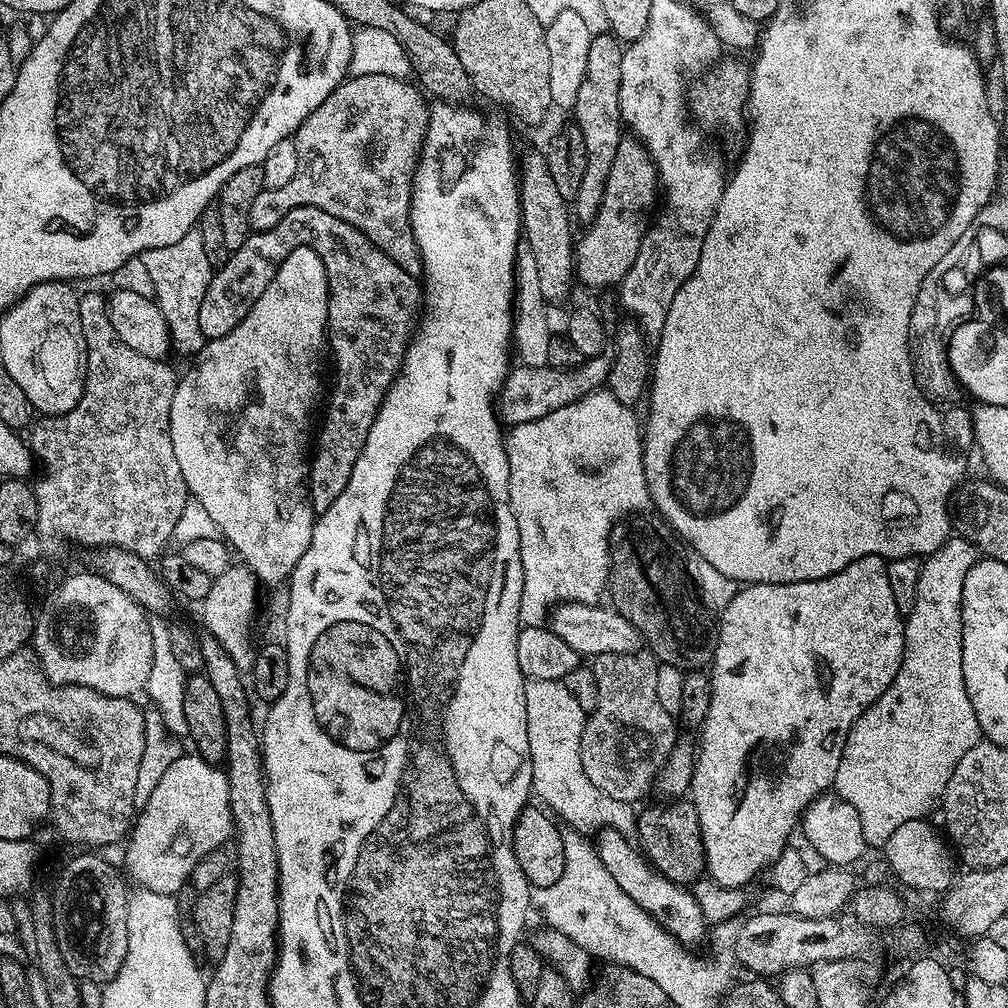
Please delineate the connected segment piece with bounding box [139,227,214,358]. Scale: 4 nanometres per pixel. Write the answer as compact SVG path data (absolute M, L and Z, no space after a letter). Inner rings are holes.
M199 227L191 228L170 246L146 250L139 257L150 274L150 282L154 284L154 299L168 327L168 337L172 340L171 351L180 356L195 357L206 343L206 337L198 326L198 306L202 306L202 298L206 298L206 286L210 286L214 271L206 259Z

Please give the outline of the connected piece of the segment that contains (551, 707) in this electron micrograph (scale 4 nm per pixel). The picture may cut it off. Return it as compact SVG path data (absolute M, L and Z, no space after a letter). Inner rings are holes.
M528 680L524 693L532 791L537 797L540 795L539 803L575 832L597 834L603 828L613 828L624 837L631 837L636 830L637 809L618 798L610 798L610 794L602 794L602 790L598 790L598 786L594 786L582 770L580 751L586 714L582 706L578 706L574 694L570 694L570 690L559 680Z

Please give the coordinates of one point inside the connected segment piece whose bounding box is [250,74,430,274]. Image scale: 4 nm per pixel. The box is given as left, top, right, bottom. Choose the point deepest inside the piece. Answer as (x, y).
(334, 173)

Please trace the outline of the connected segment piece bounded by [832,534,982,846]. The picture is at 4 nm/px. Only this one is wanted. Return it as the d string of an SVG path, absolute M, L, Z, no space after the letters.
M962 534L949 535L948 540L933 552L920 565L920 577L918 578L918 590L914 598L914 610L904 621L904 653L902 662L898 666L898 674L894 674L894 682L886 686L886 690L872 703L867 710L854 722L850 734L846 738L846 746L842 750L842 762L838 762L838 774L834 774L832 788L835 795L841 800L846 801L850 806L854 806L861 818L862 834L868 846L884 846L890 834L901 826L904 822L911 819L925 819L932 807L941 803L946 786L950 782L950 774L954 774L954 766L962 762L962 754L970 750L970 746L980 743L982 737L978 718L974 718L974 706L970 706L970 694L966 694L966 682L962 674L962 582L966 582L966 574L970 574L970 566L974 566L978 559L978 550L966 540Z

